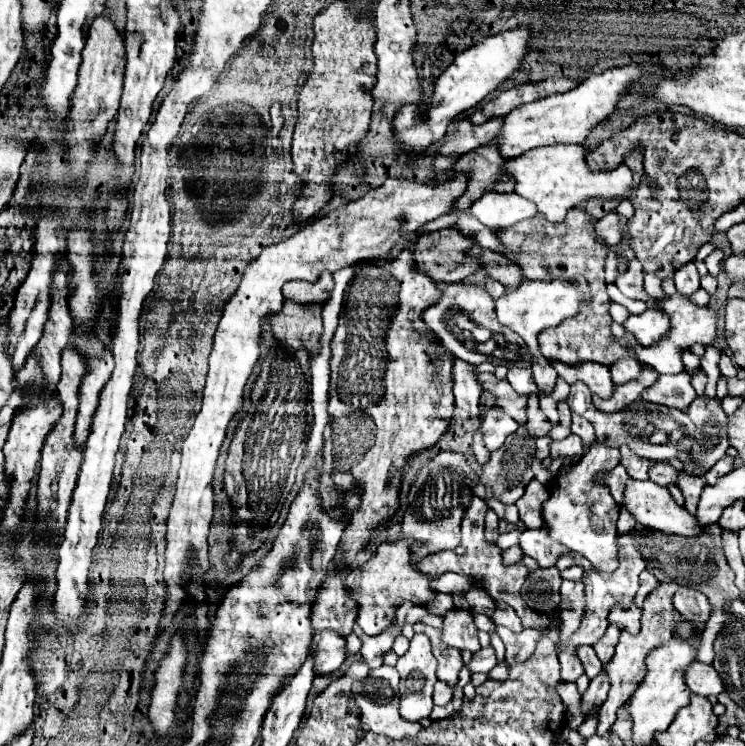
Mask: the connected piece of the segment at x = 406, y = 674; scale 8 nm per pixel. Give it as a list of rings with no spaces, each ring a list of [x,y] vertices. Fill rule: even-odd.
[[[425,634],[411,640],[409,652],[397,660],[399,682],[399,714],[405,720],[417,722],[427,718],[433,708],[433,684],[437,682],[437,660],[431,654],[431,644]]]

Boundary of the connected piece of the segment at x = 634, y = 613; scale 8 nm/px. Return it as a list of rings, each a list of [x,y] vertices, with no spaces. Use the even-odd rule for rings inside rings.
[[[633,604],[631,608],[623,610],[623,608],[613,608],[609,614],[609,622],[619,626],[619,630],[625,630],[629,634],[637,634],[637,630],[641,630],[641,612],[637,610],[637,606]]]

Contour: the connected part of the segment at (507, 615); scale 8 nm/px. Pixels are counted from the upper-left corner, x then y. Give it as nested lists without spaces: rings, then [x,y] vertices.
[[[499,604],[499,606],[495,608],[495,612],[493,612],[493,622],[495,622],[497,626],[505,626],[505,628],[509,628],[509,630],[513,630],[513,632],[521,632],[521,630],[523,630],[521,620],[517,618],[515,610],[513,610],[511,606],[505,606],[505,604]]]

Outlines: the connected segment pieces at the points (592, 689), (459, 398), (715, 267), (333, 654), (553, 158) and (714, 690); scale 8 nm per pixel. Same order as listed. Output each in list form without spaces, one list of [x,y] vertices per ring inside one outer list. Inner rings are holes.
[[[601,672],[597,678],[591,680],[587,692],[581,698],[581,714],[583,714],[583,718],[589,718],[591,714],[599,712],[601,704],[607,698],[607,692],[609,692],[609,680],[607,680],[605,672]]]
[[[459,358],[453,360],[453,394],[455,394],[455,404],[457,408],[465,410],[473,418],[481,418],[479,412],[479,396],[481,396],[481,386],[477,382],[477,366],[467,364]]]
[[[715,250],[711,256],[707,256],[705,258],[705,264],[707,264],[707,268],[709,268],[709,274],[713,274],[713,276],[717,276],[719,274],[720,262],[725,259],[725,254],[721,252],[721,250]]]
[[[329,630],[315,632],[309,654],[315,654],[315,676],[331,676],[345,662],[345,640]]]
[[[557,144],[557,146],[543,146],[525,152],[523,156],[505,162],[501,166],[501,174],[515,180],[513,192],[531,200],[537,206],[537,212],[545,216],[545,220],[557,224],[563,222],[569,208],[585,206],[585,202],[593,196],[601,200],[613,200],[617,196],[627,196],[633,180],[633,172],[621,164],[611,172],[591,172],[583,158],[583,148],[577,144]]]
[[[693,662],[693,666],[685,670],[685,684],[693,694],[701,696],[717,696],[723,692],[723,684],[717,670],[701,662]]]

